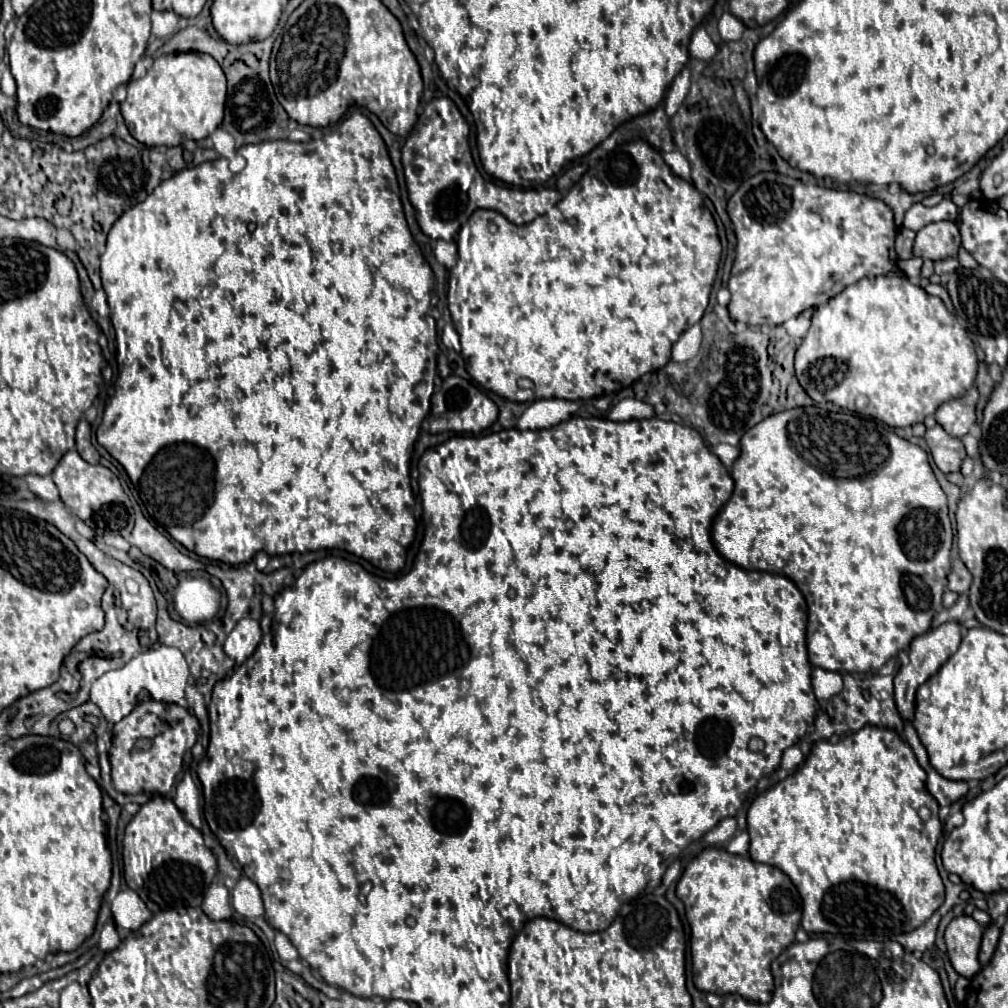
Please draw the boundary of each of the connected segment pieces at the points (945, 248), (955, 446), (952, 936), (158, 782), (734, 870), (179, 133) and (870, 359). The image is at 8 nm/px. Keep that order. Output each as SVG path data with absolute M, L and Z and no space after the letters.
M937 221L937 223L929 223L917 233L913 253L915 257L937 261L945 257L957 257L959 245L961 245L961 237L955 223Z
M935 425L935 427L927 429L925 441L929 445L929 451L933 455L935 465L943 473L959 471L961 461L965 459L965 447L963 447L961 439L951 437L941 425Z
M957 917L945 929L947 955L953 969L971 979L981 971L979 965L979 947L981 947L983 927L973 917Z
M141 701L137 707L113 727L113 741L108 754L113 769L113 791L127 795L149 793L173 799L175 787L183 779L191 761L191 747L197 741L199 721L187 709L175 703Z
M707 847L685 867L679 883L677 897L685 903L685 915L691 925L691 959L693 983L705 993L739 993L743 999L769 1003L773 997L771 961L781 955L793 941L801 923L803 901L793 881L777 867L737 857L721 847Z
M167 53L153 61L153 67L141 79L133 79L127 85L127 99L121 103L121 115L129 133L149 147L177 147L187 139L201 141L209 137L223 121L223 109L227 97L227 81L219 63L207 53Z
M883 275L883 277L875 277L875 279L861 279L855 285L845 287L825 307L819 307L815 311L813 319L811 319L809 333L803 339L803 343L801 343L801 347L797 349L797 355L795 355L797 379L813 401L821 403L821 395L823 395L827 401L831 401L839 407L845 407L849 411L855 411L855 413L861 413L861 415L867 415L867 417L875 417L879 421L885 421L889 427L911 427L915 423L921 423L927 415L933 415L941 403L945 403L949 399L955 399L955 397L961 397L975 383L977 363L979 361L977 361L973 341L967 337L965 329L957 323L955 315L947 311L943 301L939 297L927 295L919 285L909 283L905 277L891 277L891 275Z

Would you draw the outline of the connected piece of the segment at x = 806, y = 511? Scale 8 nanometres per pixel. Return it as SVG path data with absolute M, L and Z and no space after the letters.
M819 405L811 407L795 407L781 413L773 413L773 417L765 417L753 429L749 429L739 443L739 457L731 467L731 477L735 481L733 495L721 507L713 521L713 543L717 551L731 563L747 571L767 571L789 577L803 593L809 607L807 621L807 651L809 661L815 667L823 667L837 673L873 673L881 669L891 657L899 651L907 651L909 643L931 629L931 619L937 611L941 611L941 595L947 583L947 573L951 565L951 543L953 531L949 521L947 497L939 487L935 473L927 461L927 453L903 437L895 435L889 427L875 419L859 417L853 413L829 411Z

